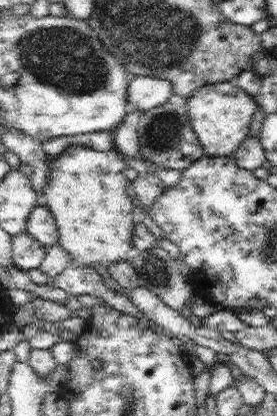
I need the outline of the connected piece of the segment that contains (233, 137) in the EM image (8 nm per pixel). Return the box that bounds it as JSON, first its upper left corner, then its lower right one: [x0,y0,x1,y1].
[190,79,260,156]

